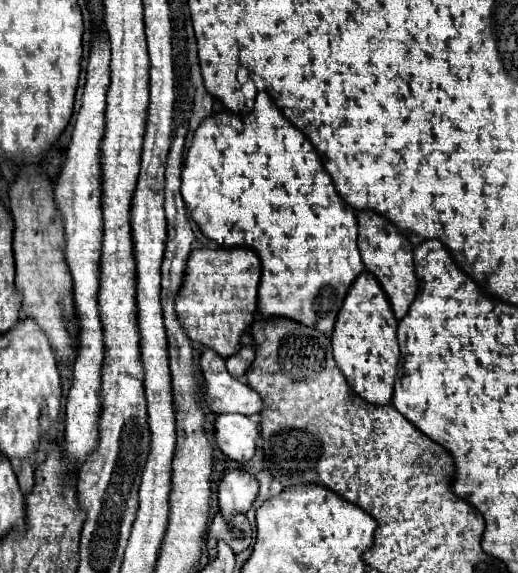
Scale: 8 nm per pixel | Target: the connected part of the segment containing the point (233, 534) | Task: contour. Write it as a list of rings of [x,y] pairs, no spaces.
[[[218,512],[208,526],[208,536],[214,540],[224,540],[234,550],[234,554],[238,554],[250,546],[252,530],[244,514],[236,514],[234,518],[224,520],[224,516]]]

